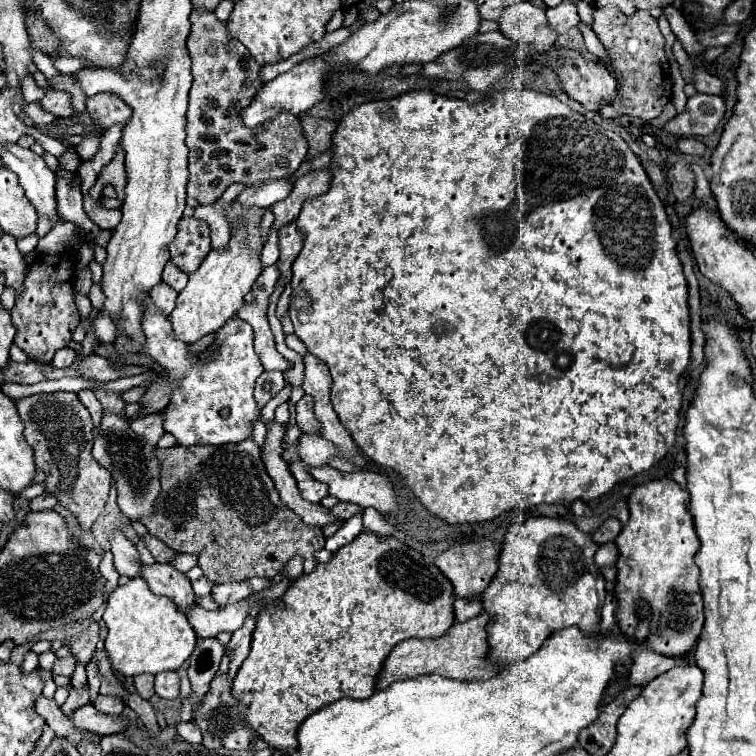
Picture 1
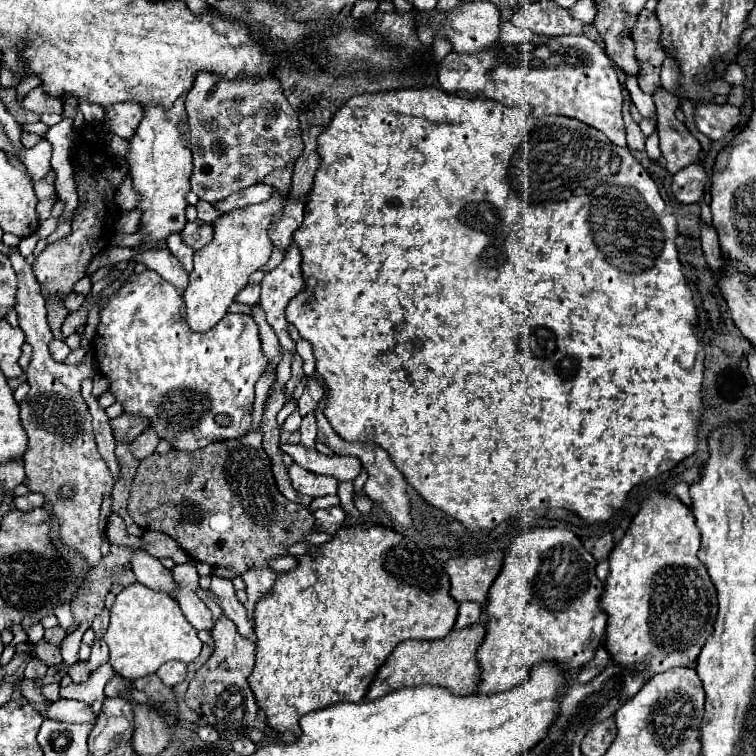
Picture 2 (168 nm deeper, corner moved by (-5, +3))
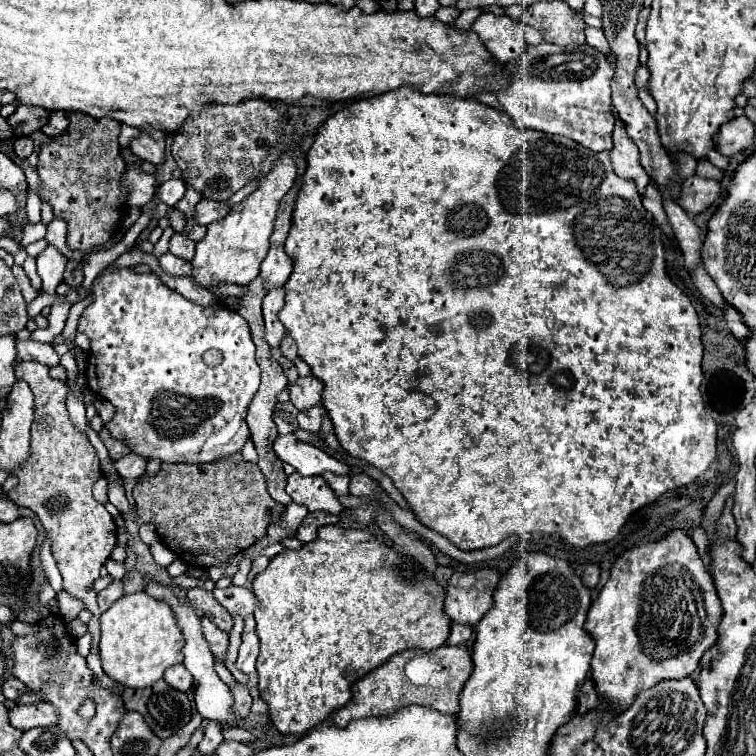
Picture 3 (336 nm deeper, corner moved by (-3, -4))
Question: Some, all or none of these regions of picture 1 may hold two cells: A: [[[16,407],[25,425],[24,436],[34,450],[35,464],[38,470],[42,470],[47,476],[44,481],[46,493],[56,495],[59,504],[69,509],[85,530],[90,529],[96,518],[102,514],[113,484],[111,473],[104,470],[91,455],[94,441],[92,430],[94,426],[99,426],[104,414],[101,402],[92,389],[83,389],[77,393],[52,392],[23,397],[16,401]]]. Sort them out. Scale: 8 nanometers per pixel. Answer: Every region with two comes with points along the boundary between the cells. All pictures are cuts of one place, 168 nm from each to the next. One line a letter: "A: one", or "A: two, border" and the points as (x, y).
A: two, border (77, 393), (76, 396), (89, 413), (91, 422), (94, 425)

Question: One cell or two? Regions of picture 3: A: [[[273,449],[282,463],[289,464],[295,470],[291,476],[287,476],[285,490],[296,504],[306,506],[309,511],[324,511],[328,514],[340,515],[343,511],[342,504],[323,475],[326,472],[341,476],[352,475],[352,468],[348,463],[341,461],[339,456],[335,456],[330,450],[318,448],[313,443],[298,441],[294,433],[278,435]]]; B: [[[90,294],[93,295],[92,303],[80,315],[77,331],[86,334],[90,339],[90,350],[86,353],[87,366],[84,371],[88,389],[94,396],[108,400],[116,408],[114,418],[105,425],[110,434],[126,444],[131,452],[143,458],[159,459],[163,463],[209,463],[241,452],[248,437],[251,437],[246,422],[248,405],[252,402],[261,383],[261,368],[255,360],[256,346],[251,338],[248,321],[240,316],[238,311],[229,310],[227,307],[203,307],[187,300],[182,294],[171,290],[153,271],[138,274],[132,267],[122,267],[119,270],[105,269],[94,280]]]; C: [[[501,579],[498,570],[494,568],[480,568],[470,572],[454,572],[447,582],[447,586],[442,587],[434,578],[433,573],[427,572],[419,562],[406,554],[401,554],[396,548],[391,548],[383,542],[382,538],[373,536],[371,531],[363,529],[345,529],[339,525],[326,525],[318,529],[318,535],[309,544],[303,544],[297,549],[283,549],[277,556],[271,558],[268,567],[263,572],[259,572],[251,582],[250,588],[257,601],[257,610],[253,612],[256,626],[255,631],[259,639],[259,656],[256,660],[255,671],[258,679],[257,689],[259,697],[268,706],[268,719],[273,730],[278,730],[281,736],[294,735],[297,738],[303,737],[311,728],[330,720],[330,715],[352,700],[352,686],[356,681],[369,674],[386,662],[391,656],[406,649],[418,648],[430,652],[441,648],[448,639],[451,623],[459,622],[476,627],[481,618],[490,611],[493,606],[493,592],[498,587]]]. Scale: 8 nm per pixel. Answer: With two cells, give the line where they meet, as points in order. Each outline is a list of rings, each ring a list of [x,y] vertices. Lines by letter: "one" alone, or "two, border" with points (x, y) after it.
A: two, border (295, 472), (297, 471), (304, 476), (322, 476)
B: one
C: two, border (445, 587), (442, 609), (451, 622)

